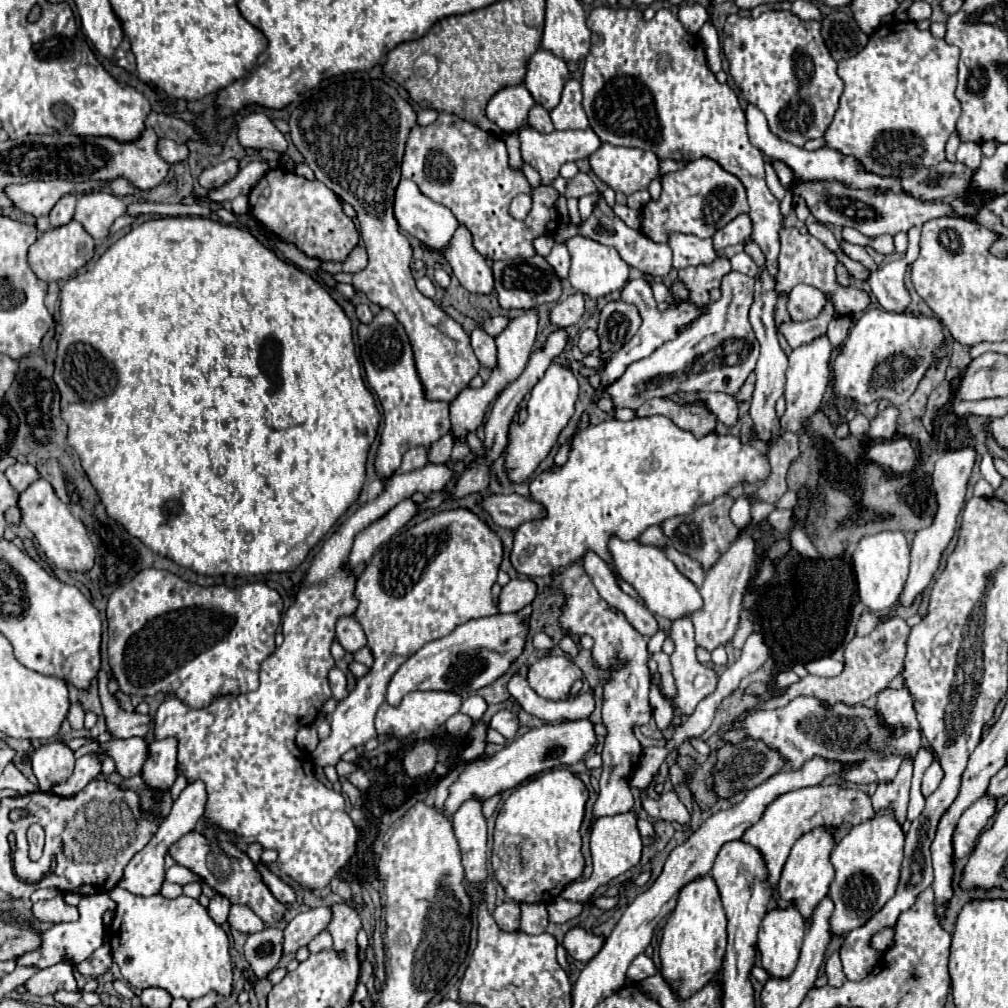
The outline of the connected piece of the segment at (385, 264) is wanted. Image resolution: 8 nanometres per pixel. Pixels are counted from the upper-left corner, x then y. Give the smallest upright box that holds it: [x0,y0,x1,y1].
[289,75,479,403]

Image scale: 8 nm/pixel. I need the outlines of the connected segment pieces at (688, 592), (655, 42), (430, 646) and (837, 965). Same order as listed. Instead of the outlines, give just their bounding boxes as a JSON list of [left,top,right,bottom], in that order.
[[609,537,701,619],[581,6,787,441],[385,607,531,705],[825,951,845,987]]

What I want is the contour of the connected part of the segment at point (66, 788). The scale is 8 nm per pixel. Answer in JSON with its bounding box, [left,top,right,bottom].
[53,753,101,797]

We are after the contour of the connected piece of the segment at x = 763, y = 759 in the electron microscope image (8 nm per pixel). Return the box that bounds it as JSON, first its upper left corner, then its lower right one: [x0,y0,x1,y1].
[711,737,787,799]

